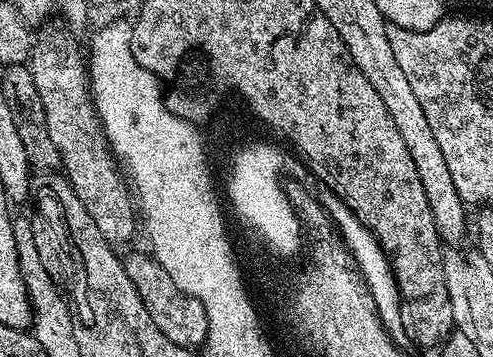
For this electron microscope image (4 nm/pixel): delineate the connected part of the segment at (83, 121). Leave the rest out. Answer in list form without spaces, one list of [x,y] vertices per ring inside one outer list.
[[[49,38],[45,42],[38,41],[36,43],[33,54],[30,56],[29,67],[32,70],[35,86],[38,87],[39,98],[43,101],[43,110],[46,111],[47,130],[50,131],[55,148],[60,152],[64,177],[71,182],[75,194],[79,194],[79,202],[83,202],[85,209],[91,213],[91,218],[95,218],[95,226],[99,226],[103,238],[107,238],[109,243],[114,246],[122,246],[121,244],[127,243],[136,234],[137,228],[139,232],[139,212],[135,207],[135,196],[126,177],[123,174],[121,177],[120,165],[112,154],[105,136],[104,125],[93,104],[88,67],[82,53],[80,56],[73,45],[67,44],[59,38]]]

